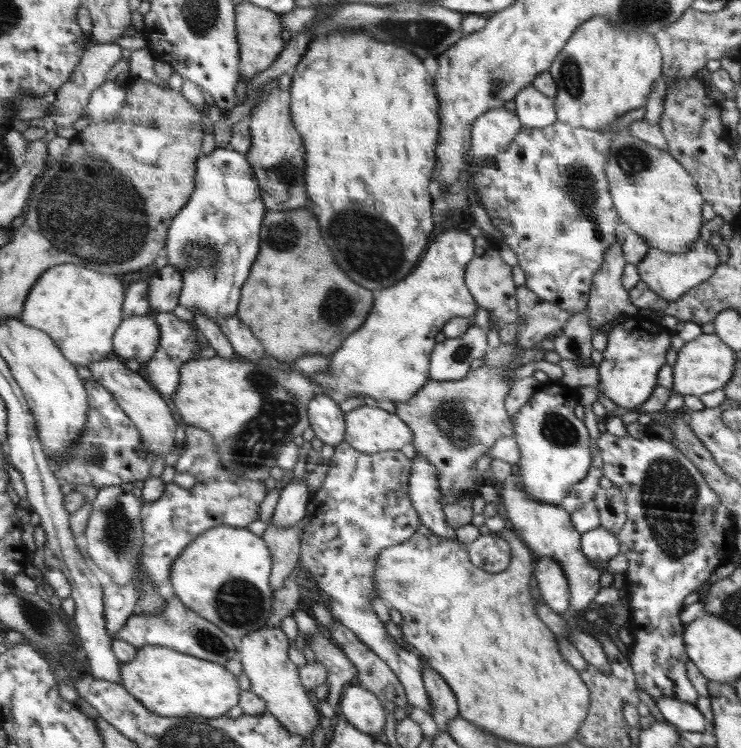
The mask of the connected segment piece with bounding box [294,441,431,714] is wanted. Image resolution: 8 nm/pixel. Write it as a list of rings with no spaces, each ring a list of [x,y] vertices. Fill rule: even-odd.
[[[342,441],[335,446],[334,455],[327,461],[328,472],[322,488],[312,493],[307,502],[304,518],[297,522],[294,530],[298,530],[301,540],[300,565],[298,569],[306,570],[314,576],[318,592],[329,601],[326,609],[331,613],[334,621],[340,622],[373,650],[394,673],[405,687],[409,704],[413,707],[424,709],[431,714],[429,695],[425,689],[424,676],[422,675],[422,660],[412,651],[400,648],[395,638],[390,638],[384,630],[378,616],[372,610],[371,600],[378,598],[378,589],[373,576],[377,566],[377,556],[385,548],[402,544],[405,540],[412,539],[418,528],[422,525],[420,516],[410,502],[413,502],[409,492],[409,476],[413,468],[413,460],[405,450],[382,451],[374,454],[360,452],[352,448],[347,442]]]

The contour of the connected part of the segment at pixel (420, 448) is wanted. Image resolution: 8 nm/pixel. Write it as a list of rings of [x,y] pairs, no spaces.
[[[483,365],[470,370],[462,380],[429,380],[412,399],[394,402],[396,414],[413,431],[413,452],[429,460],[437,470],[442,495],[460,497],[460,494],[474,488],[478,484],[478,474],[474,470],[476,460],[488,454],[498,438],[513,436],[513,422],[504,410],[504,396],[511,388],[507,374],[516,368],[516,365]]]

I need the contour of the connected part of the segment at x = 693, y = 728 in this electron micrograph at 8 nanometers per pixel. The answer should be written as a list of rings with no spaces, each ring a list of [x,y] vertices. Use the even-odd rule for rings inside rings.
[[[661,696],[656,700],[658,710],[668,723],[674,724],[680,731],[703,732],[710,726],[696,705]]]

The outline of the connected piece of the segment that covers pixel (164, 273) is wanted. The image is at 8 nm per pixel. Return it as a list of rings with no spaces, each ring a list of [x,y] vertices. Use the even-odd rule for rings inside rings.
[[[168,264],[160,269],[149,283],[152,313],[174,312],[183,287],[182,273]]]

